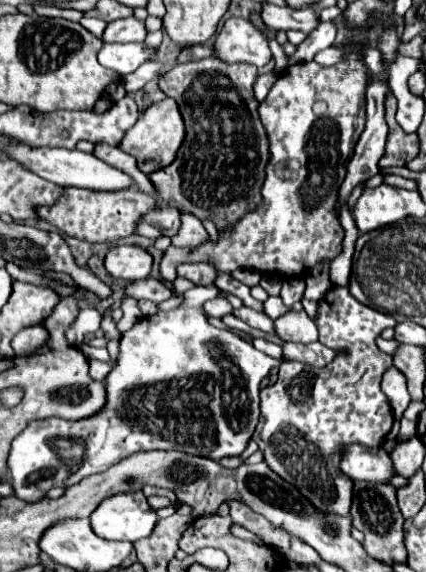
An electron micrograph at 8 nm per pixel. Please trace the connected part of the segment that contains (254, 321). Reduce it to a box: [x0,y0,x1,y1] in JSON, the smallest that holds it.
[233,307,275,333]

